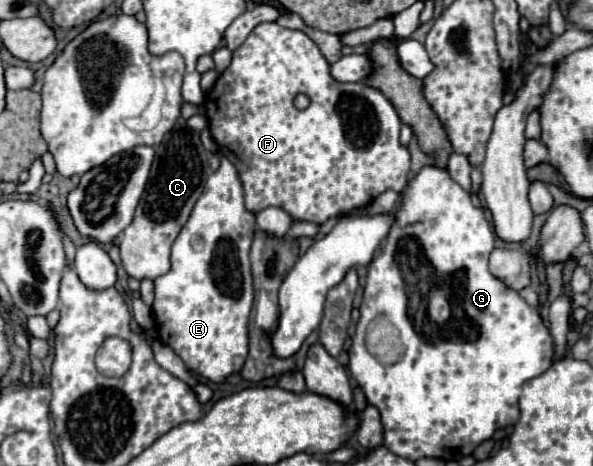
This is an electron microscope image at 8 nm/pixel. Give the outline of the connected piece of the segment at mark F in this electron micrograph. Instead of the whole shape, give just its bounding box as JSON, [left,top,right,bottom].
[205,22,411,224]

